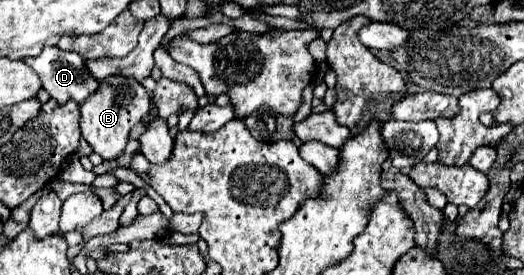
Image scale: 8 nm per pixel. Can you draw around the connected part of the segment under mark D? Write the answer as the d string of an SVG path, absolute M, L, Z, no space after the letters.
M47 47L47 49L43 49L43 53L41 53L39 57L27 57L25 63L27 63L31 69L37 71L37 75L39 75L41 81L43 81L43 89L45 89L59 105L65 105L65 103L71 101L71 99L81 105L91 93L95 93L95 91L101 87L101 81L95 79L95 77L89 73L89 69L87 69L85 61L83 61L83 57L81 57L79 53L75 53L75 51L63 51L63 49L59 49L59 47Z

